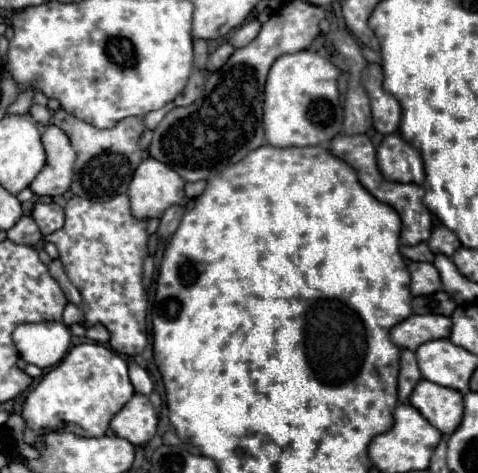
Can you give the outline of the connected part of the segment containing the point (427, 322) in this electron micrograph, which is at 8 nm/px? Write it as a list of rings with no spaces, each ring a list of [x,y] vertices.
[[[423,314],[423,316],[409,316],[401,324],[391,328],[391,340],[399,348],[409,348],[415,350],[417,346],[437,340],[437,338],[447,338],[451,328],[451,320],[441,314]]]

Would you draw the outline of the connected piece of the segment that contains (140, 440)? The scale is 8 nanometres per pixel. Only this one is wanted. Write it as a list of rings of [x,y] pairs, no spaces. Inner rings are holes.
[[[135,394],[111,420],[111,430],[139,446],[149,442],[157,432],[157,412],[151,406],[149,398],[143,394]]]

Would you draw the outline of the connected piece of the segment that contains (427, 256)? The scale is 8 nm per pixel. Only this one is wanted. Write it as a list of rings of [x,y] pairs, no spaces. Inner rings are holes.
[[[425,242],[415,244],[415,246],[401,246],[399,252],[403,256],[407,256],[409,260],[415,260],[415,262],[431,262],[435,258],[433,252],[429,252],[429,246]]]

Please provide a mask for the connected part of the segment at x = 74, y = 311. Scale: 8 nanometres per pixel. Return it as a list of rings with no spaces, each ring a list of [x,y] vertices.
[[[67,304],[65,310],[63,310],[63,322],[65,322],[67,326],[81,324],[81,322],[83,322],[83,310],[81,310],[77,304]]]

